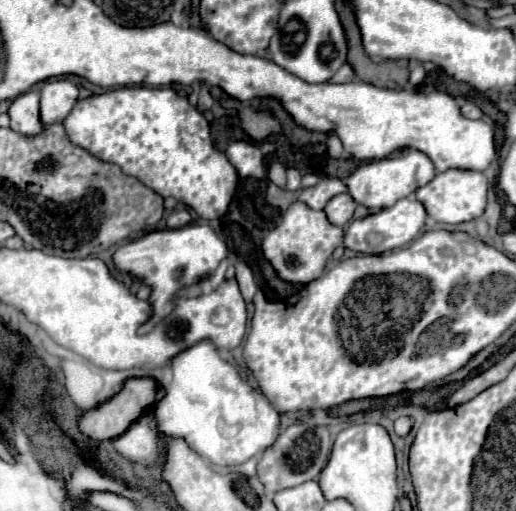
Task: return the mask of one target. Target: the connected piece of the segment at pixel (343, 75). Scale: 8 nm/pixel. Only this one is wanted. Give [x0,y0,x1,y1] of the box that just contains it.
[329,64,353,84]

